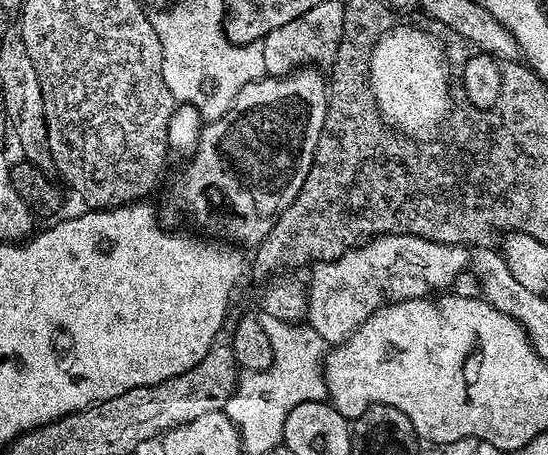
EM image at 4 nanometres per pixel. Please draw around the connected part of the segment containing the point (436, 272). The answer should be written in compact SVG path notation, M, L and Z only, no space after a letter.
M393 232L390 234L390 236L377 236L374 238L374 240L369 240L365 245L363 244L364 243L362 243L360 246L354 246L350 248L347 253L347 258L332 261L331 267L329 267L328 270L321 275L321 283L319 285L318 295L312 300L311 305L307 308L308 327L312 328L318 336L324 338L326 345L336 346L339 344L344 344L345 339L349 337L351 333L356 332L358 326L363 323L364 320L366 320L366 318L370 316L376 308L384 308L386 304L394 300L414 300L420 296L428 297L430 294L437 294L442 290L448 289L445 287L447 287L448 284L455 283L457 280L457 275L459 275L464 268L466 271L471 264L470 253L466 251L464 247L455 244L440 244L439 242L431 242L428 235L425 234L422 234L422 236L408 236L408 234L405 232Z

